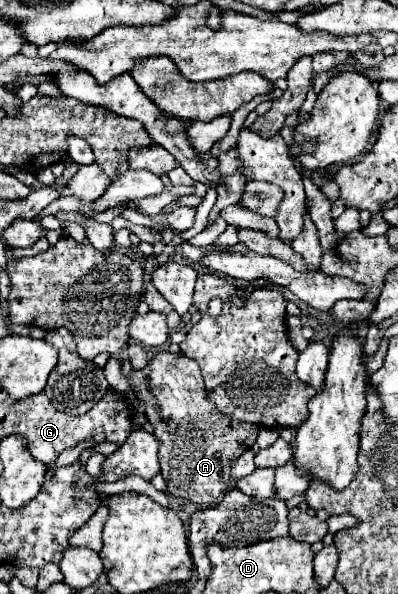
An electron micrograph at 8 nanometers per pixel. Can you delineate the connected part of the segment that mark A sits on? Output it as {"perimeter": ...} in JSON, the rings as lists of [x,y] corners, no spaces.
{"perimeter":[[[160,350],[146,368],[130,372],[130,386],[144,402],[146,418],[160,442],[158,456],[170,496],[186,498],[200,508],[216,506],[232,482],[228,462],[254,446],[260,426],[220,414],[206,396],[200,366],[184,354]]]}

